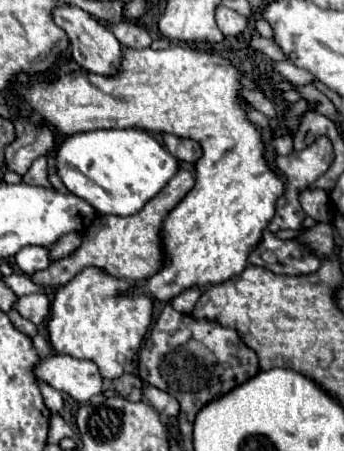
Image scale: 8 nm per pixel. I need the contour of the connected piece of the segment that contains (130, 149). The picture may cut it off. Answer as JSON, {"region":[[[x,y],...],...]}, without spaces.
{"region":[[[99,129],[67,137],[57,151],[65,187],[103,215],[135,215],[177,173],[179,159],[143,129]]]}

